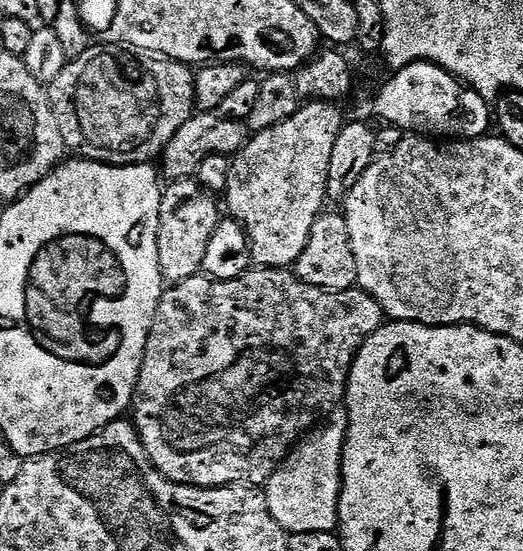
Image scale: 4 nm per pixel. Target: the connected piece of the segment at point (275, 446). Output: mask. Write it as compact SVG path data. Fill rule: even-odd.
M251 268L236 280L223 282L215 282L199 272L188 280L173 283L158 301L132 403L132 425L138 431L138 441L142 443L142 450L149 458L150 465L170 482L178 482L182 486L217 488L249 484L254 488L265 487L267 480L278 471L282 461L294 449L300 436L307 433L305 430L317 418L318 421L325 419L345 399L346 382L350 379L350 369L358 350L366 343L366 338L375 334L383 324L382 309L370 294L363 294L358 288L338 293L321 290L304 284L286 268Z

